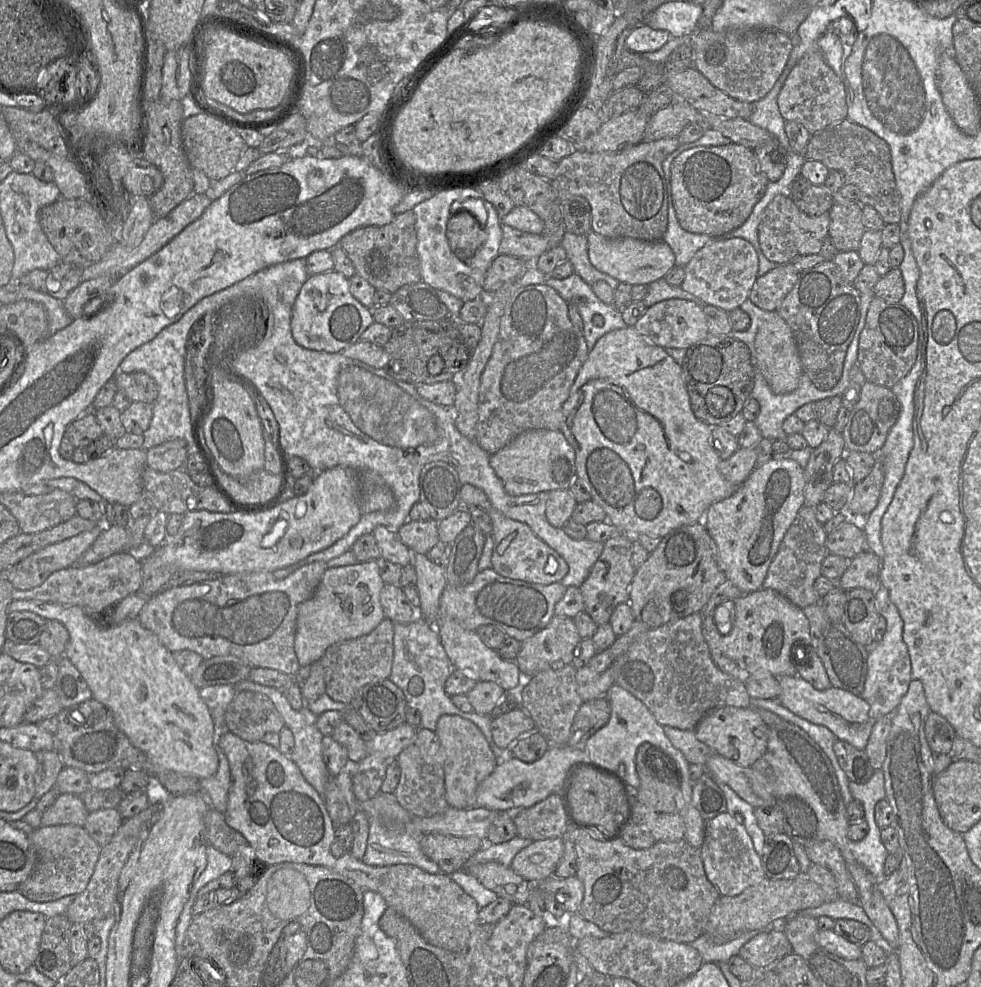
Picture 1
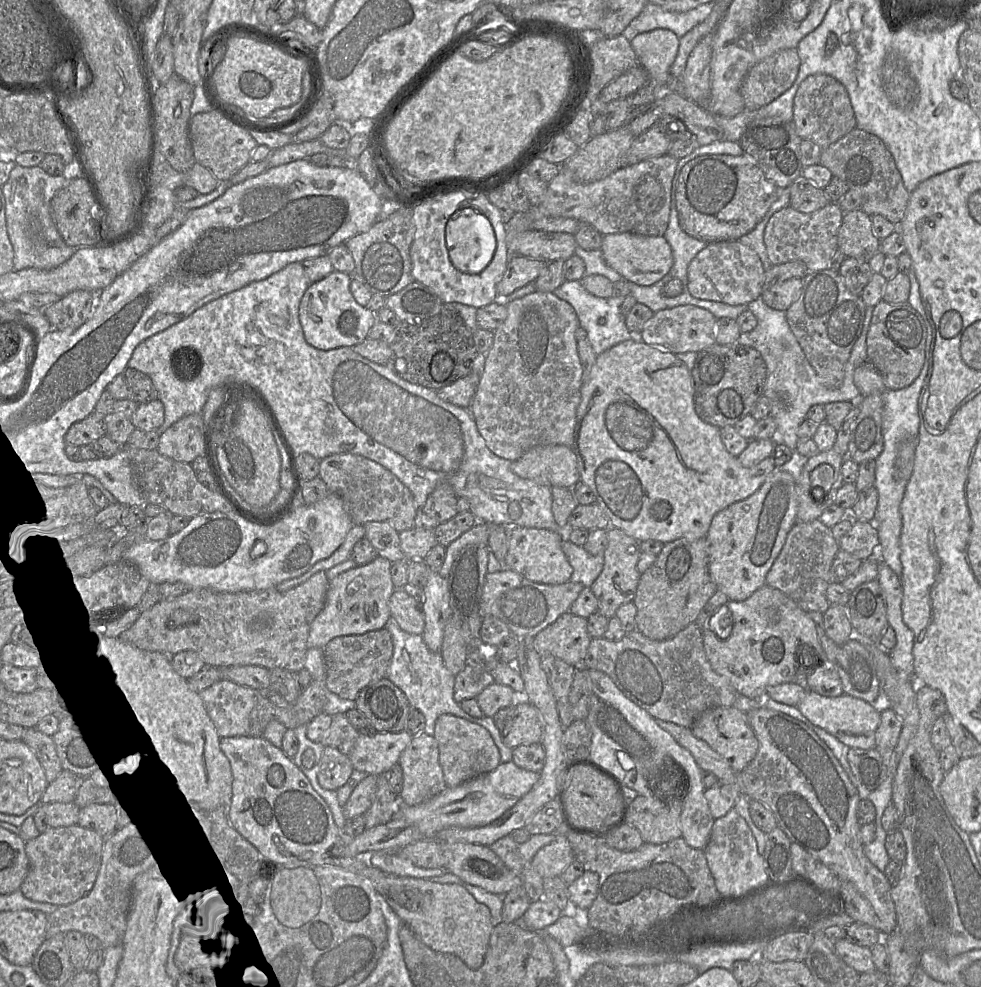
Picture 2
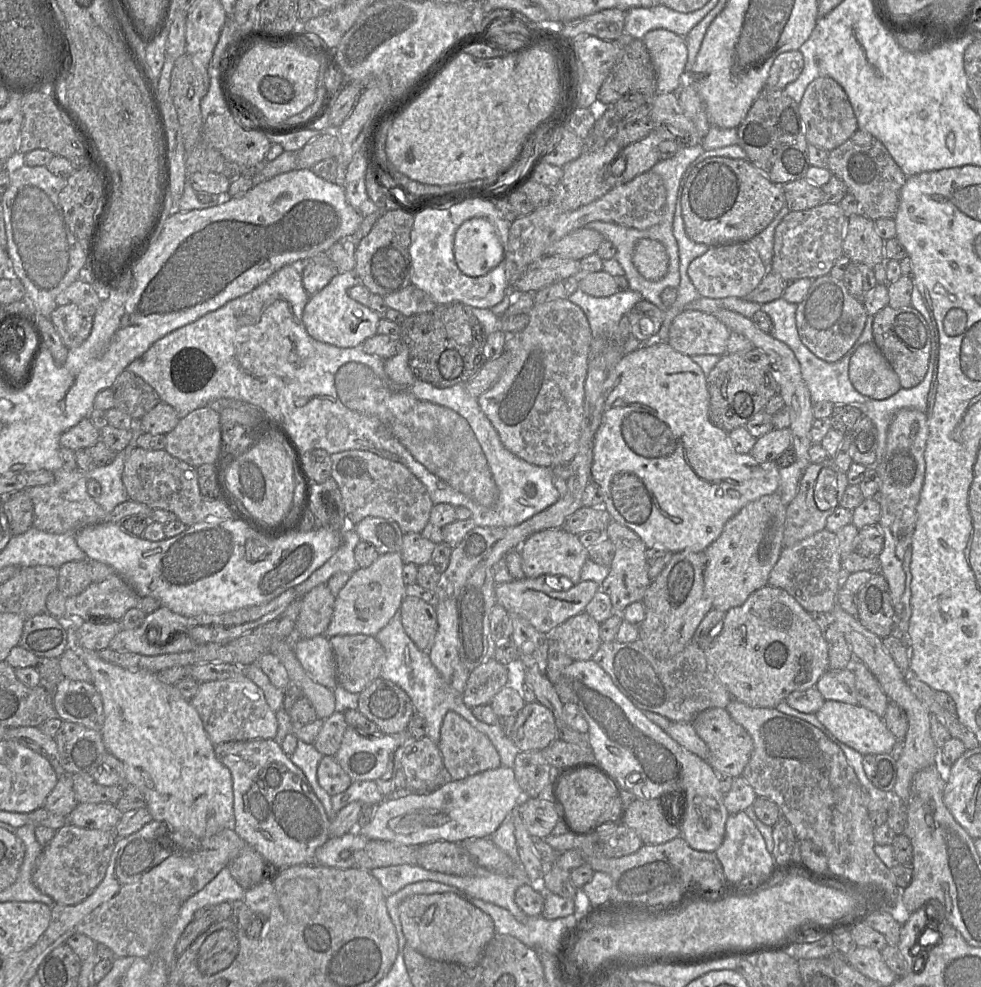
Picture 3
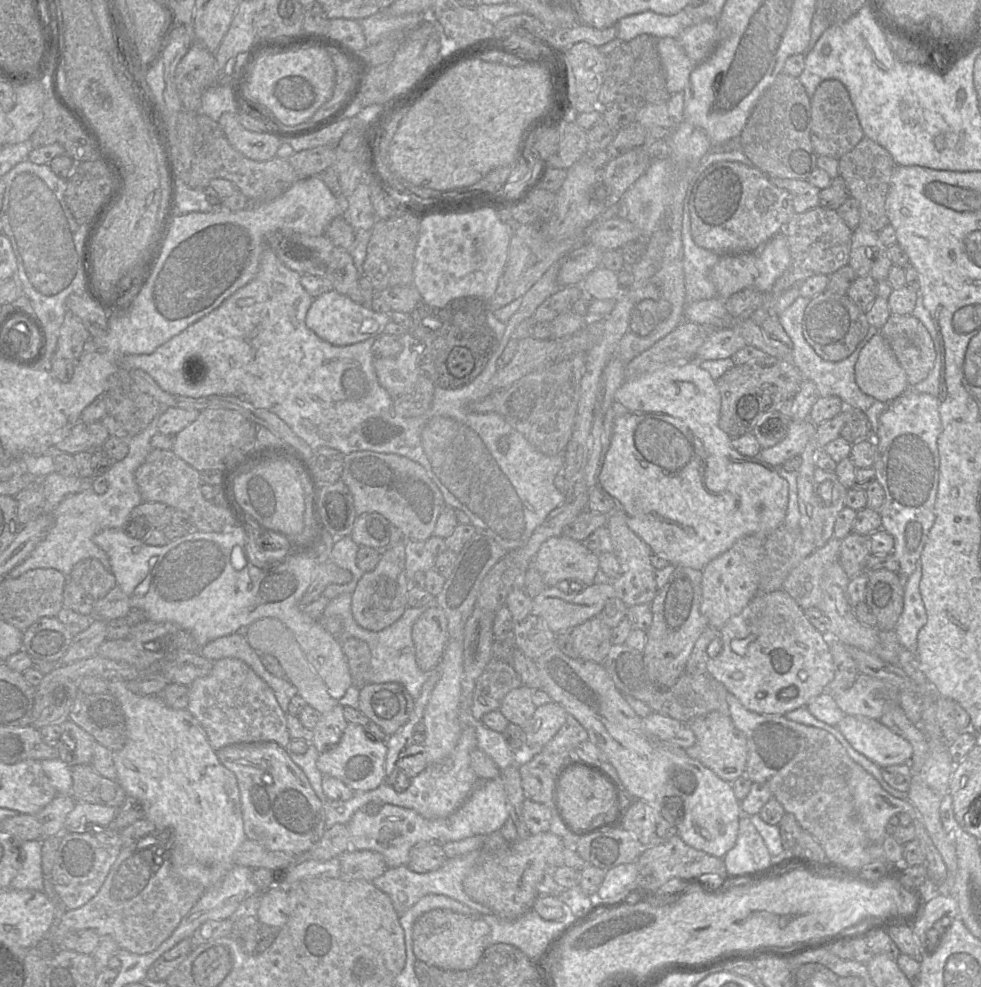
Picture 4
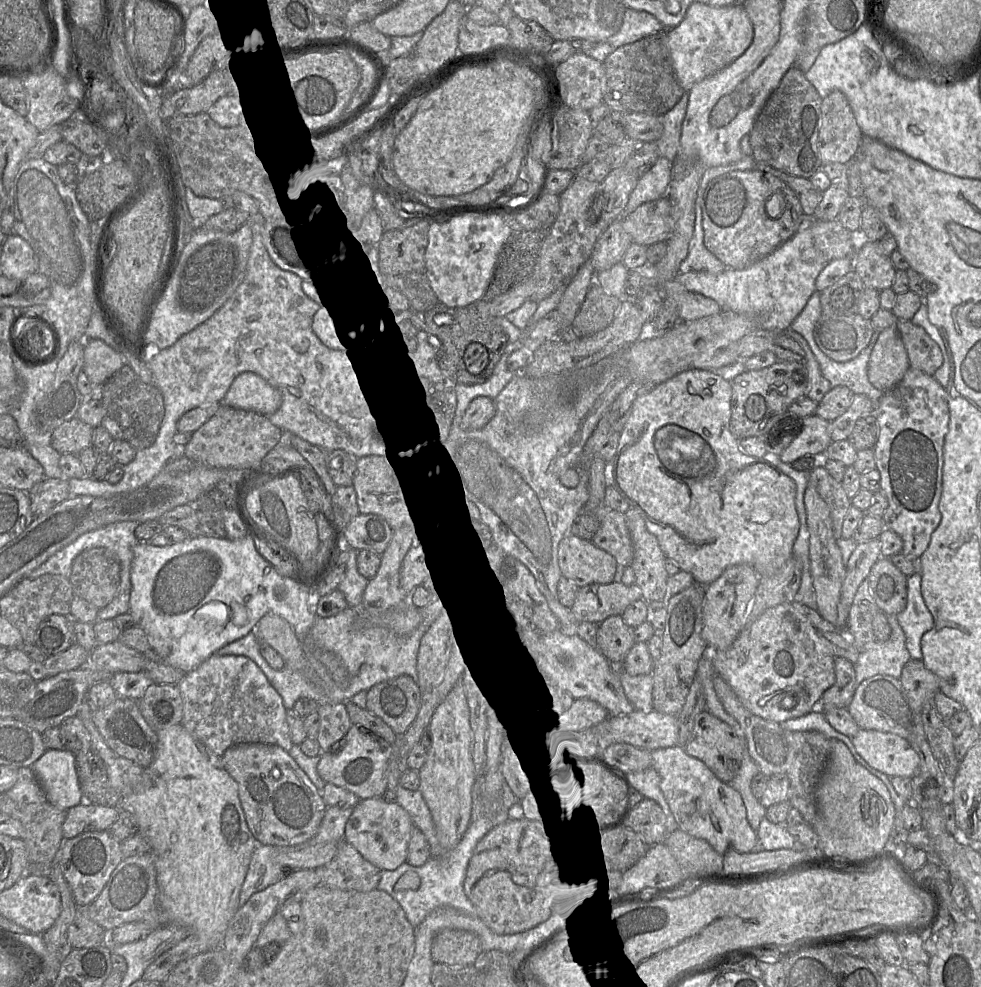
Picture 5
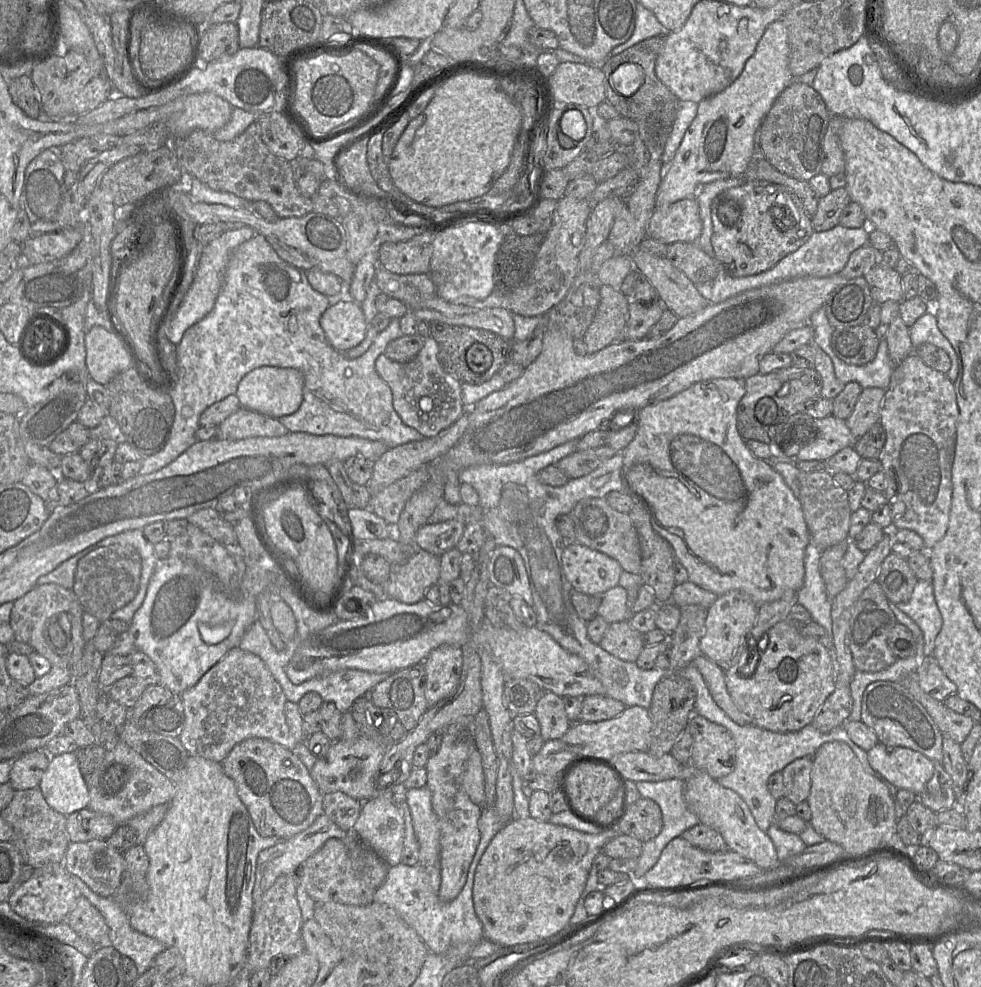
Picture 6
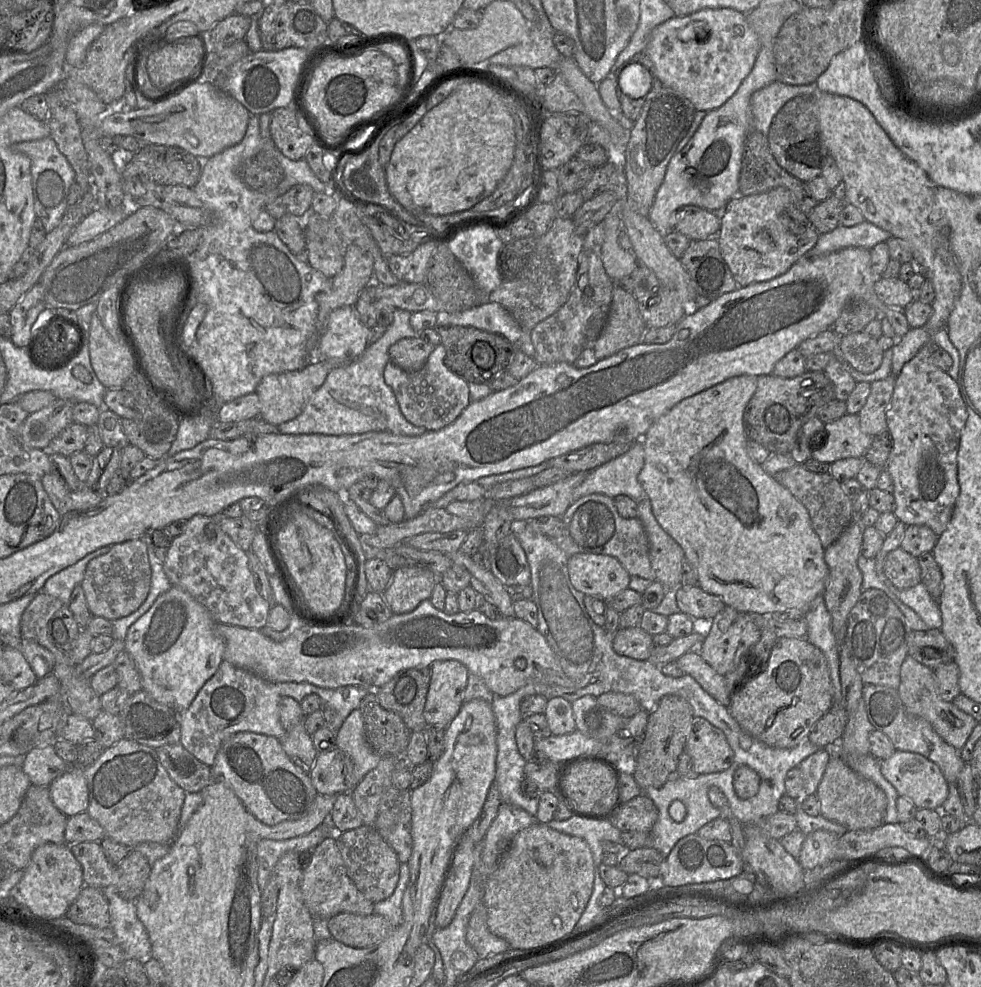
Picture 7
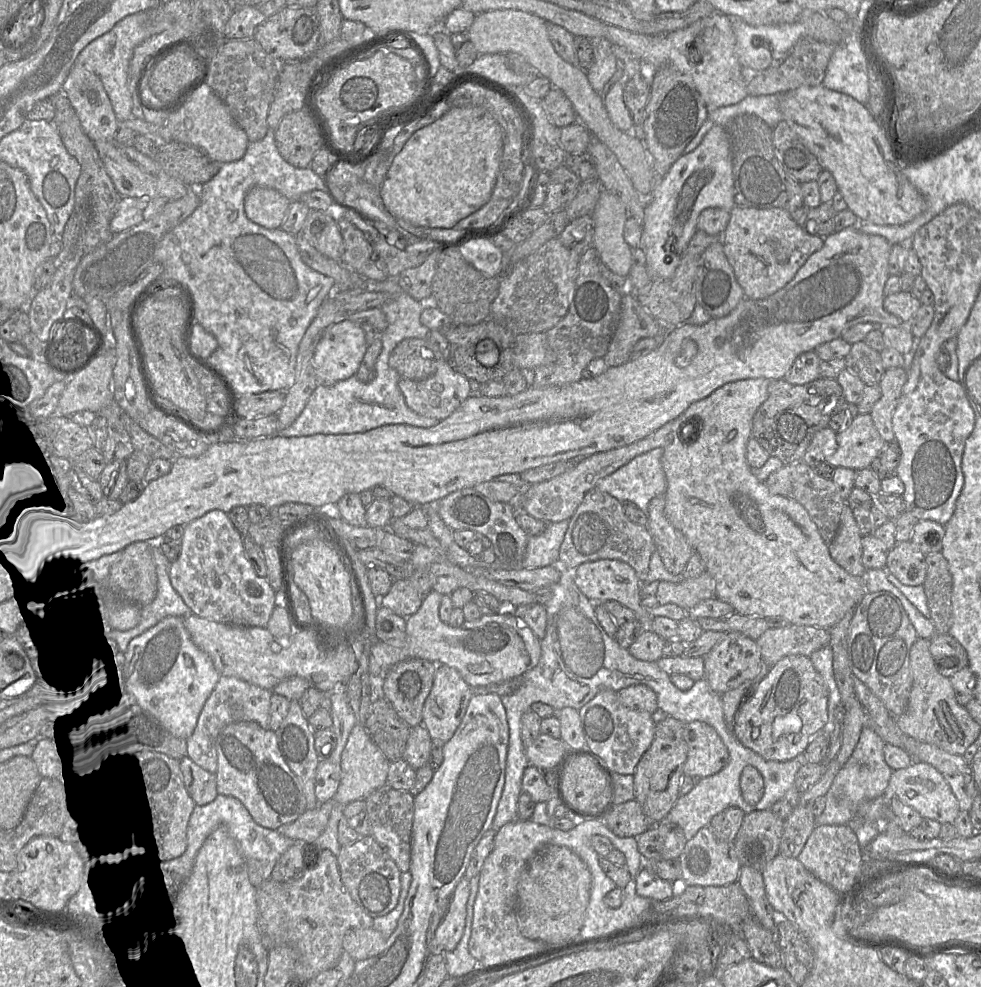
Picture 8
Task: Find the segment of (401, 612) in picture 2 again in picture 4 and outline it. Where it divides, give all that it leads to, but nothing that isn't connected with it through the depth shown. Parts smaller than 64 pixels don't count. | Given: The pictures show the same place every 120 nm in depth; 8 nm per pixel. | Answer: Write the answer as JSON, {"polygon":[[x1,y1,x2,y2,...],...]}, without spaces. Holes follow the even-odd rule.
{"polygon":[[428,608,419,616,412,627,412,639,422,671,429,673,437,667,448,638,448,620,441,608]]}

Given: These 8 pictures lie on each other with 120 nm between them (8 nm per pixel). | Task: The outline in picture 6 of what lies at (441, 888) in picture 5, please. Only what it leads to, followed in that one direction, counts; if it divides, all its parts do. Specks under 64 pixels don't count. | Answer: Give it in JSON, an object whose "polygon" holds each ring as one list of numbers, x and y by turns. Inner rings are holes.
{"polygon":[[494,805,482,806,478,821,479,844,469,867,465,886,454,900,444,902,439,898,440,870,432,866,409,866,401,862,389,868,386,880,374,894,374,901,394,908,399,916,416,931,432,953,442,955,449,948,459,945,476,946,485,938,482,922,475,912,473,903,476,868,493,837,508,822,507,819,502,819]]}

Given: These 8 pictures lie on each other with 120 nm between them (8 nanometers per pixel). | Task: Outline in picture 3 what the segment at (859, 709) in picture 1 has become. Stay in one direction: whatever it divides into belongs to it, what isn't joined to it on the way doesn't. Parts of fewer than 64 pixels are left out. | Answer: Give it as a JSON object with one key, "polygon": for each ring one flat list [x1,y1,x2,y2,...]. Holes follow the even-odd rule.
{"polygon":[[826,700,815,715,838,740,862,755,890,754,895,751,897,739,887,728,884,719,860,704]]}

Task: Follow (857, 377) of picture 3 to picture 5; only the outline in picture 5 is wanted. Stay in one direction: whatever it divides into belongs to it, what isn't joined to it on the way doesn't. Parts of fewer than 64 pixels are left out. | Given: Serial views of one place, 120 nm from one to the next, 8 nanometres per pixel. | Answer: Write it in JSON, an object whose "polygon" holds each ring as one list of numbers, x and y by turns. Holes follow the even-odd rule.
{"polygon":[[895,325,881,331,868,361,869,382,887,392,903,378,909,367,907,351]]}

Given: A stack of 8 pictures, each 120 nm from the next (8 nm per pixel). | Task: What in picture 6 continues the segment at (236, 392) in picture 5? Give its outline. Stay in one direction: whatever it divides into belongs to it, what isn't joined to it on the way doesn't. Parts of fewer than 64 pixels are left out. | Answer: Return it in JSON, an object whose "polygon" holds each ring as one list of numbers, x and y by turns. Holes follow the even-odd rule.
{"polygon":[[262,366,248,372,239,382,235,395,241,407,280,418,295,413,303,401,304,375,294,368]]}

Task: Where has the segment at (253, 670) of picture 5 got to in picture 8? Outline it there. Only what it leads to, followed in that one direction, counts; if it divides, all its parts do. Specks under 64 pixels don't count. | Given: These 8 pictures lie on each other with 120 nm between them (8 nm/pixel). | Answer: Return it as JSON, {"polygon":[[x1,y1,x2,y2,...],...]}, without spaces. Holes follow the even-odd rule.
{"polygon":[[220,676,217,685,205,702,192,735,186,740,187,756,198,766,214,773,217,770,217,738,224,727,229,724,251,721,263,729,270,729,270,700,272,691,264,689,241,679]]}

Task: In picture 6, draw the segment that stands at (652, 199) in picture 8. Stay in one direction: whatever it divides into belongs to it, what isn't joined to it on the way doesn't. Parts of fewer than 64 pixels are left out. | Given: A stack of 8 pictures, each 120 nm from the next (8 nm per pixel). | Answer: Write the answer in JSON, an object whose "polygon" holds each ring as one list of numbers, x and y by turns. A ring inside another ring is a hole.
{"polygon":[[778,19,768,25,739,77,722,92,698,103,695,119,673,161,666,165,656,195,657,207,668,207,686,198,696,199,703,185,744,175,755,150,755,133,778,96,790,81,794,81,789,62,787,29,784,22]]}

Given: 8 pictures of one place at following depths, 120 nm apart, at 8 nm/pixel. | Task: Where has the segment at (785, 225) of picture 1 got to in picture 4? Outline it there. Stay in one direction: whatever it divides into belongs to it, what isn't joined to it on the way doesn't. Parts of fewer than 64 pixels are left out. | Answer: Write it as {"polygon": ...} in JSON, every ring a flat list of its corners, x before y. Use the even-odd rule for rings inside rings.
{"polygon":[[818,206,806,212,796,213,784,228,791,261,784,273,776,280,772,294,780,296,811,276,819,274,830,276,849,264,852,233,853,230,845,224,836,210]]}

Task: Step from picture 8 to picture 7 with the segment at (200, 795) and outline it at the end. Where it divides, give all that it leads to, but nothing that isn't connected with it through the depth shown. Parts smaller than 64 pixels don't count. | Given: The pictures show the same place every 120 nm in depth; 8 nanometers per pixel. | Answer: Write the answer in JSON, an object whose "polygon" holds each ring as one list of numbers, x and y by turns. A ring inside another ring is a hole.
{"polygon":[[180,742,155,750,170,778,186,793,202,792,214,780,211,767,196,759]]}

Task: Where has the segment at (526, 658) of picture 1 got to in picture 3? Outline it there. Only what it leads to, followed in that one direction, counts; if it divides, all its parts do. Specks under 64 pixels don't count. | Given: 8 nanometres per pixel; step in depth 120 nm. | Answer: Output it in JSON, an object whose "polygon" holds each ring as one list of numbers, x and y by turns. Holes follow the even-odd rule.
{"polygon":[[586,612,570,617,546,634,574,661,592,660,602,643,600,624]]}

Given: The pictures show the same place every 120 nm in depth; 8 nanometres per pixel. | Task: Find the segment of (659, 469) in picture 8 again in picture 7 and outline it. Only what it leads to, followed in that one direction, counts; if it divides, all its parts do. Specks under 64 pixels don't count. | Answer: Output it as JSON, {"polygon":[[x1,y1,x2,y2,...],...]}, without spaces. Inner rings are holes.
{"polygon":[[637,441,623,455,587,472,583,482,574,489,574,500,598,493,611,498,626,495,638,502,646,498,638,480,643,466,644,446]]}

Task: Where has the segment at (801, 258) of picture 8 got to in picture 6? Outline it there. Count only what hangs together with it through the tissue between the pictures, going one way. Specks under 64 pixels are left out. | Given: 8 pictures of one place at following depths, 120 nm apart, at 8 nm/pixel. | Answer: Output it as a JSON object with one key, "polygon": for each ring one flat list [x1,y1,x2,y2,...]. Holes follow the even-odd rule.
{"polygon":[[763,180,746,181,719,194,711,205,712,246,715,258,732,277,759,274,771,269,788,254,799,249,814,233,811,216,801,199,789,188]]}

